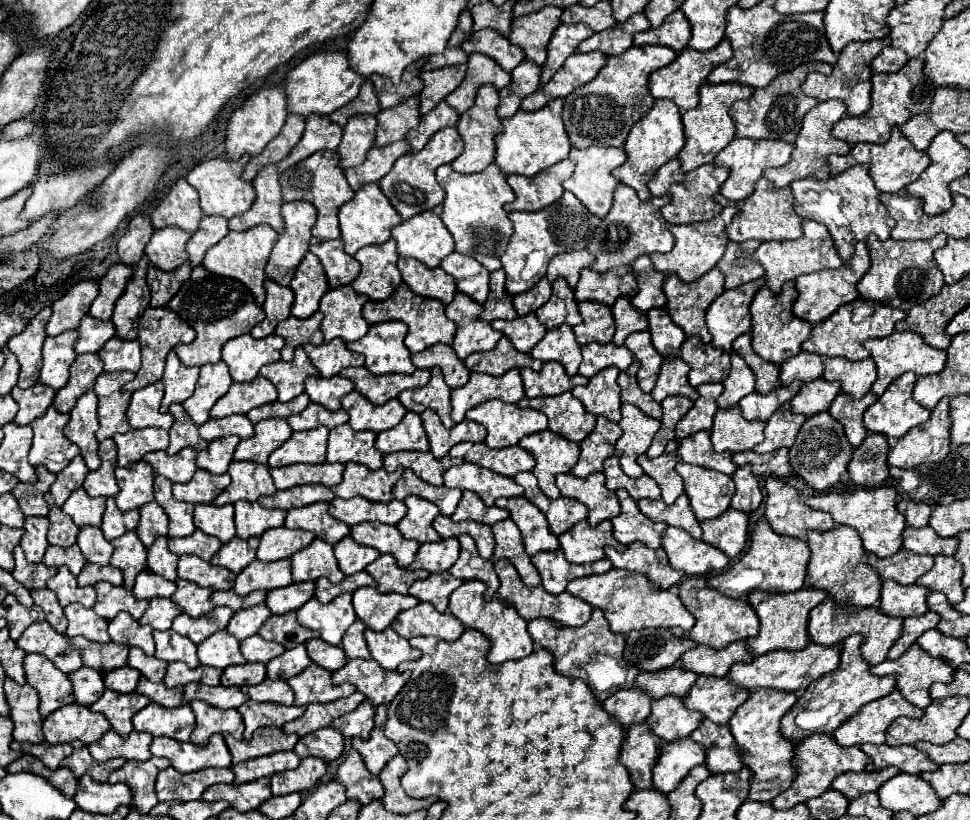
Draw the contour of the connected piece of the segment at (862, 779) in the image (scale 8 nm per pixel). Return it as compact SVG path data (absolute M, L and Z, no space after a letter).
M894 766L876 770L876 772L850 772L850 774L838 776L830 788L844 794L848 800L852 800L866 792L876 792L886 780L890 780L896 774L898 774L898 768Z

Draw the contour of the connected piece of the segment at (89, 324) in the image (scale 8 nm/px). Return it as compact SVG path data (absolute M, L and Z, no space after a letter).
M84 316L80 326L78 326L78 340L74 344L76 354L88 354L88 352L98 352L112 336L114 336L114 324L94 320L92 316Z

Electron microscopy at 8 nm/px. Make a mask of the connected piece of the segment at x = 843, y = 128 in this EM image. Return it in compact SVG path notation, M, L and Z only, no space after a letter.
M920 58L908 60L902 66L902 70L894 74L872 74L872 108L864 116L854 116L854 118L846 116L840 122L836 122L832 128L832 136L848 144L856 144L856 142L884 144L890 138L892 126L904 124L912 116L930 110L932 94L934 90L930 88L930 84L926 84Z

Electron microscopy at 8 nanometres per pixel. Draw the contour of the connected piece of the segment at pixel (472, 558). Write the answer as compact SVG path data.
M462 534L460 538L460 558L456 560L456 564L448 570L452 576L460 578L460 580L480 580L484 582L488 588L484 592L484 600L494 600L496 590L500 586L498 576L494 572L494 562L490 560L482 560L476 544L470 536Z

